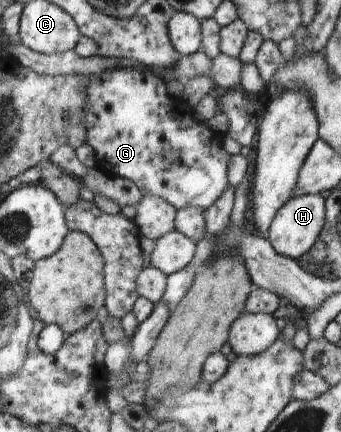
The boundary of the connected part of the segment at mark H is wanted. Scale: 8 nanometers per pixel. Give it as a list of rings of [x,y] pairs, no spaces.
[[[321,194],[290,197],[272,219],[267,239],[272,248],[282,256],[296,260],[305,258],[313,244],[320,238],[325,226],[325,196]]]

